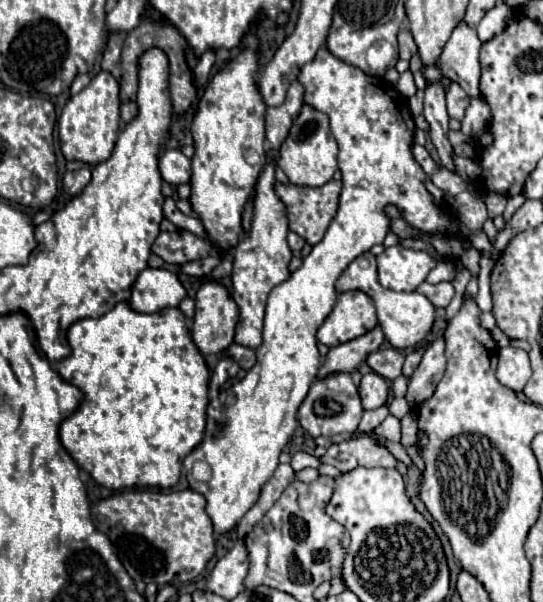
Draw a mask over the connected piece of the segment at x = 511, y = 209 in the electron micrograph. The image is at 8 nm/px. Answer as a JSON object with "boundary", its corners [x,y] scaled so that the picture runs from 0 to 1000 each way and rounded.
{"boundary":[[[961,322],[934,327],[932,347],[926,354],[932,370],[943,362],[947,354],[965,339],[967,334],[969,329]]]}

